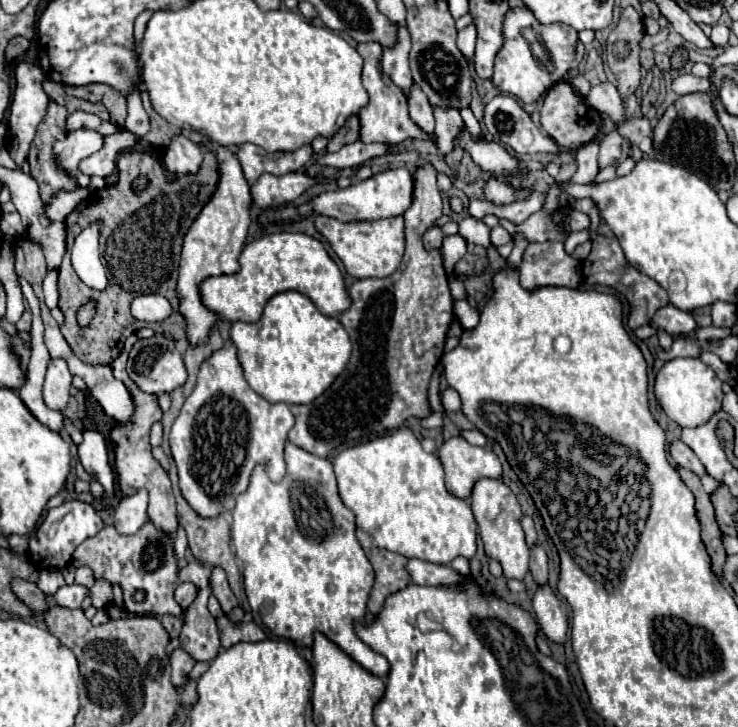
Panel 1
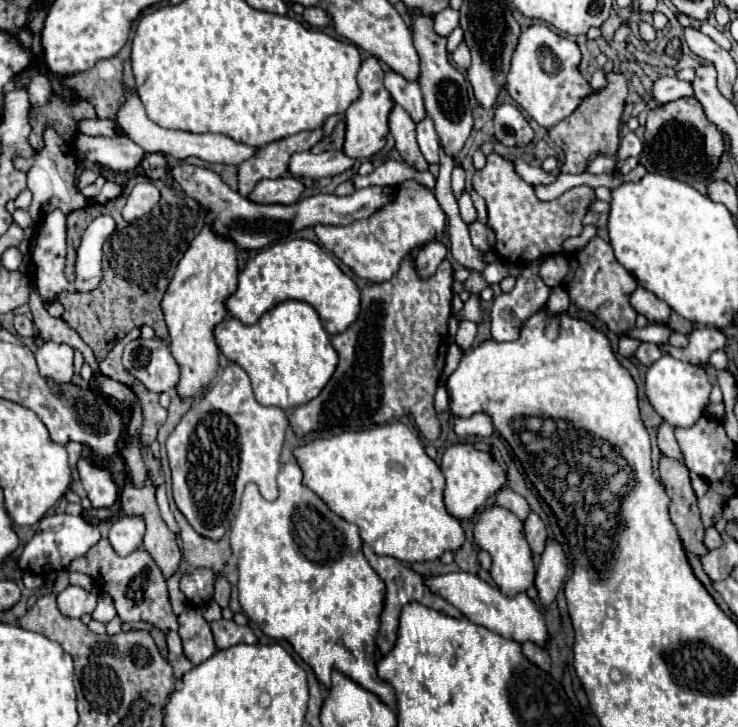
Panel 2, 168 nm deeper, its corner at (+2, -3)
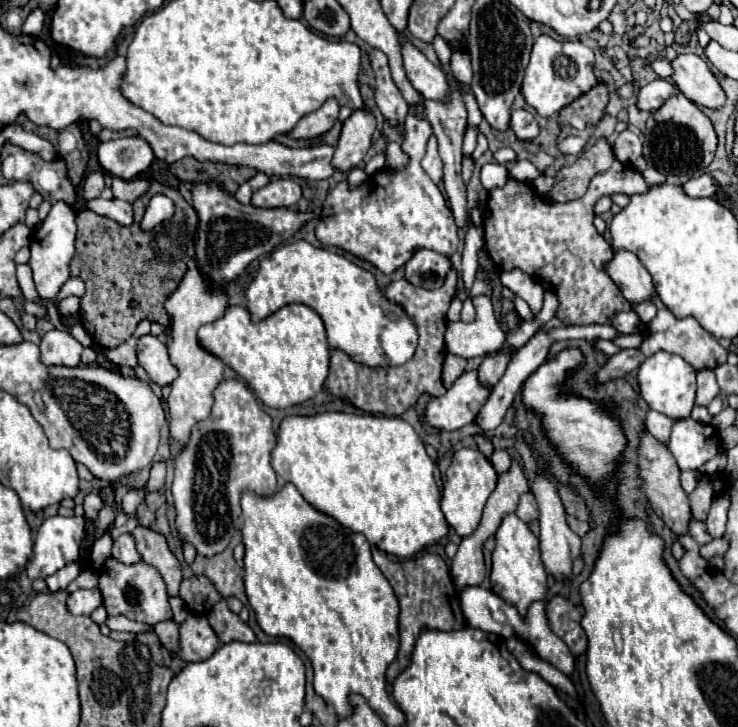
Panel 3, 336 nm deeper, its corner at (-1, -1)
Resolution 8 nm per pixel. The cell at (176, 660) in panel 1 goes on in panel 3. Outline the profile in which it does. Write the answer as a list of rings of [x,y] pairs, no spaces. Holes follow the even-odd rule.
[[[161,621],[153,629],[155,629],[159,641],[163,643],[163,647],[167,651],[175,653],[179,647],[179,625],[175,621]]]

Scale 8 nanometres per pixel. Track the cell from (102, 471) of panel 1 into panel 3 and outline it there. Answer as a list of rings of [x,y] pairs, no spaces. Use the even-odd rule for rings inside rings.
[[[89,493],[89,495],[85,497],[85,503],[83,503],[85,519],[87,519],[87,521],[95,521],[95,519],[97,519],[97,515],[99,515],[99,511],[101,511],[101,507],[103,507],[101,497],[99,497],[99,495],[95,495],[95,493]]]

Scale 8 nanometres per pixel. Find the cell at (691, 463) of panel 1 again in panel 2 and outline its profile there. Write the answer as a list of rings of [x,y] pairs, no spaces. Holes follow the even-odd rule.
[[[664,423],[664,425],[658,429],[658,447],[660,447],[662,455],[682,461],[682,451],[680,451],[678,441],[676,441],[676,437],[674,437],[674,427],[670,427],[668,423]]]

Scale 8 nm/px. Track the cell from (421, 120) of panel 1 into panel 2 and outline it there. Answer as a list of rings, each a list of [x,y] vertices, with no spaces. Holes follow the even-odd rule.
[[[428,117],[416,123],[416,135],[418,135],[420,151],[426,157],[426,161],[430,165],[432,163],[438,163],[438,147],[440,147],[440,141],[438,141],[438,133],[436,133],[436,129],[434,129],[434,125],[432,125],[432,121]]]

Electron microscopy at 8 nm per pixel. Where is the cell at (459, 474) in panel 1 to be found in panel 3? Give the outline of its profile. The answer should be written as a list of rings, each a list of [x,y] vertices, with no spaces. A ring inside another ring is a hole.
[[[461,449],[455,453],[455,457],[447,469],[447,477],[445,477],[445,485],[443,485],[441,511],[445,515],[447,525],[459,537],[469,537],[477,529],[483,507],[487,503],[487,497],[491,495],[495,485],[497,485],[497,473],[495,473],[493,465],[489,463],[489,459],[481,451]]]

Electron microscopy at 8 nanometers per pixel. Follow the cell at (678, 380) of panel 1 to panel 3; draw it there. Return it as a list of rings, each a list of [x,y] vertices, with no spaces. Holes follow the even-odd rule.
[[[657,351],[655,355],[647,357],[637,371],[637,383],[639,383],[639,395],[645,399],[645,403],[671,419],[685,419],[689,417],[693,405],[695,405],[695,369],[681,359],[679,355]]]

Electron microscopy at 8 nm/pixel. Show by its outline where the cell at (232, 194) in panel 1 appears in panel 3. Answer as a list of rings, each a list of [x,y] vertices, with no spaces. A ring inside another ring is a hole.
[[[189,269],[183,277],[177,291],[167,299],[165,309],[171,317],[171,337],[167,341],[171,363],[177,367],[179,377],[171,383],[171,395],[167,397],[169,407],[169,439],[177,441],[181,449],[187,447],[191,429],[209,417],[213,407],[213,389],[223,381],[223,363],[199,347],[197,329],[205,323],[213,323],[227,309],[227,293],[225,289],[213,291],[209,281],[197,269]]]

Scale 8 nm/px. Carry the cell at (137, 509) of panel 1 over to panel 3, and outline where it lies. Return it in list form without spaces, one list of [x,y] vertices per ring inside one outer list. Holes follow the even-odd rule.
[[[121,535],[119,539],[115,539],[113,559],[117,559],[119,563],[125,563],[125,565],[133,565],[133,563],[141,561],[141,555],[135,549],[135,539],[131,535]]]

